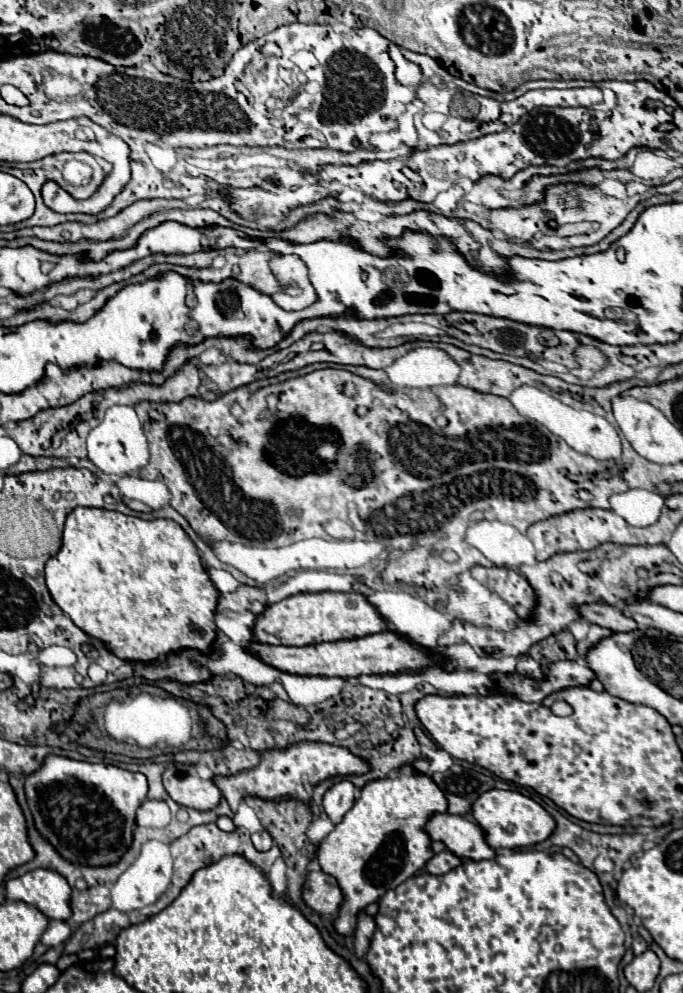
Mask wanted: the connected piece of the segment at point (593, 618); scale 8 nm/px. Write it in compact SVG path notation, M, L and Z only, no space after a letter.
M600 602L578 606L578 614L582 620L604 626L612 632L630 632L630 630L638 628L638 624L634 620L628 620L616 606L608 606L608 604L600 604Z

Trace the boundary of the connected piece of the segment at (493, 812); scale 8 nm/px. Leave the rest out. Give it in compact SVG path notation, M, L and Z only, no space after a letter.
M488 790L472 806L472 814L476 822L486 832L486 842L492 848L524 848L544 842L556 828L554 818L532 798L516 792L516 790Z

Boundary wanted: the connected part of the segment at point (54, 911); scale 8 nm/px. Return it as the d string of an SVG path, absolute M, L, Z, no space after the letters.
M36 868L24 876L6 882L8 900L22 900L38 908L44 916L52 920L68 920L72 914L68 908L70 888L68 882L52 870Z

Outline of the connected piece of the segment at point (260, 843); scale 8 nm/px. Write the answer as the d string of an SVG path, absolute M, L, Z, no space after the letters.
M260 830L260 832L252 834L252 842L258 850L268 850L272 846L272 836L266 830Z

